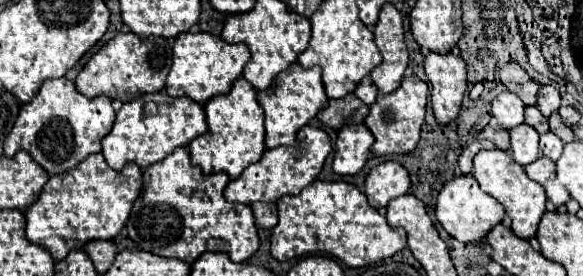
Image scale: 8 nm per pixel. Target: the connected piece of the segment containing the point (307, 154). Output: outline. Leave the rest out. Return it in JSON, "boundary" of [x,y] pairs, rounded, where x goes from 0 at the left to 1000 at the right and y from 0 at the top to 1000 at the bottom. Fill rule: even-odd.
{"boundary":[[[525,453],[511,475],[504,525],[497,533],[473,533],[473,540],[456,540],[449,576],[429,605],[419,612],[419,627],[395,656],[384,714],[391,728],[408,728],[408,736],[436,736],[436,728],[477,728],[484,707],[511,707],[525,670],[532,670],[545,627],[552,620],[552,598],[569,547],[566,496],[559,475]]]}

